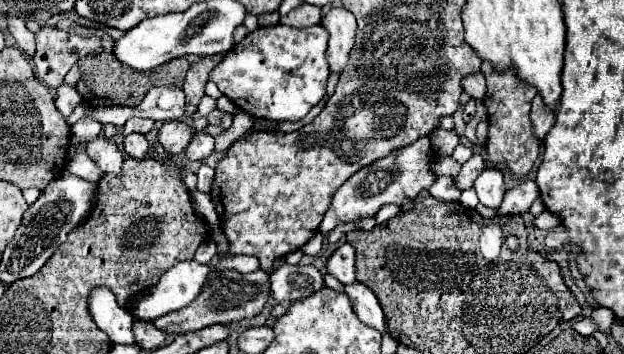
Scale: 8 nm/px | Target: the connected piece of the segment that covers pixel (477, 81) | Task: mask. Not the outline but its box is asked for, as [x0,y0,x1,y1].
[462,72,486,100]

